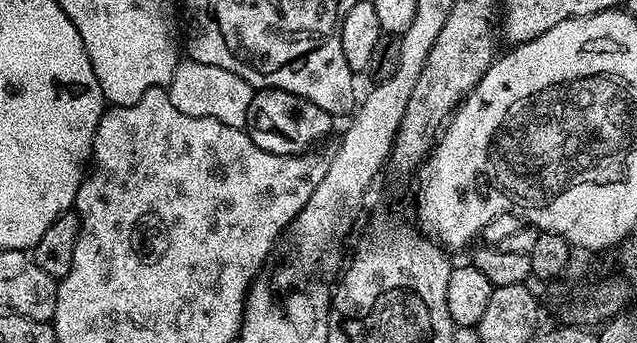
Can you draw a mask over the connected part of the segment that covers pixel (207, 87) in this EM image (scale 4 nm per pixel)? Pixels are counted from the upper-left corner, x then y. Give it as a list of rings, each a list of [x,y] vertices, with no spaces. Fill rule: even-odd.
[[[184,59],[177,64],[172,81],[166,88],[170,95],[170,103],[174,103],[174,107],[178,107],[182,115],[218,119],[218,123],[226,123],[239,129],[244,129],[248,124],[254,87],[246,83],[246,79],[234,75],[234,71]]]

